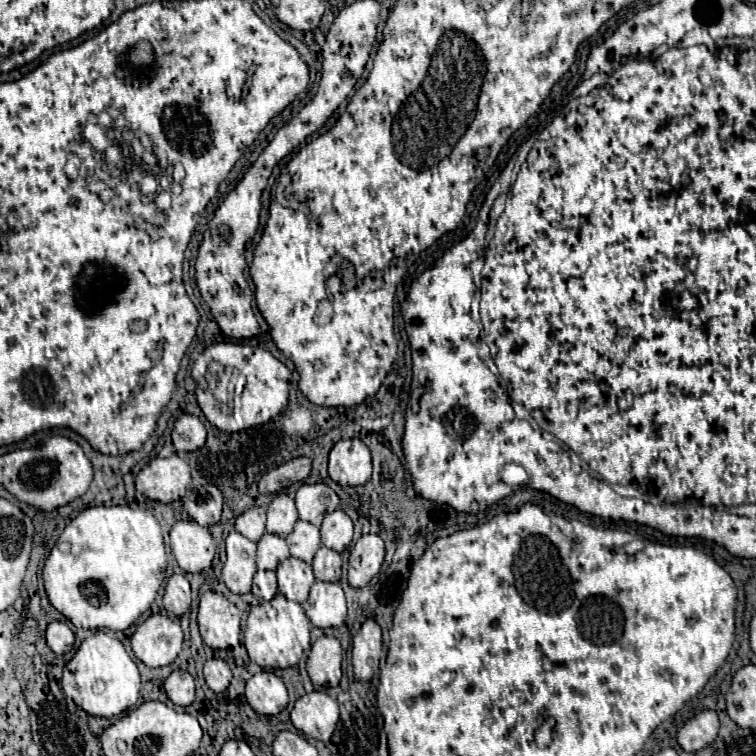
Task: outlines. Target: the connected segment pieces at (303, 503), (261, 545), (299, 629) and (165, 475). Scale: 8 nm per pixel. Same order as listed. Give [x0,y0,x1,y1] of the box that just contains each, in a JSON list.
[[296,484,340,526],[256,534,290,570],[244,594,310,668],[136,454,190,502]]

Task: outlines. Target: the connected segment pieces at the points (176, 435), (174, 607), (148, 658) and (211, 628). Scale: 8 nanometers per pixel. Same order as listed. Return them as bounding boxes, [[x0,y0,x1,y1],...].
[[172,414,206,452],[164,576,190,616],[132,614,182,668],[198,592,240,648]]

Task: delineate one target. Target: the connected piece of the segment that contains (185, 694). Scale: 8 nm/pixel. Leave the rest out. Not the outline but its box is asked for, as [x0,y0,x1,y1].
[164,670,194,706]

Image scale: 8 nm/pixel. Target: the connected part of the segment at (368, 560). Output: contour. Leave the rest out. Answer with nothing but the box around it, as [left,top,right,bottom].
[348,534,384,588]

